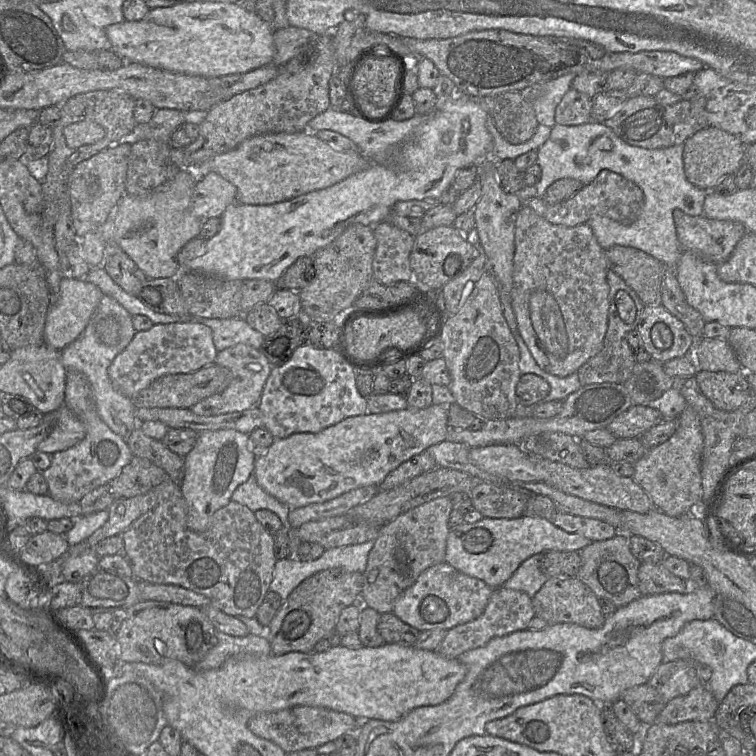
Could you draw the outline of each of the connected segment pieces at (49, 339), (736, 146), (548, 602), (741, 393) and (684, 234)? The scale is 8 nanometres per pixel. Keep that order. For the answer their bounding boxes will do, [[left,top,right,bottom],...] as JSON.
[[44,277,103,352],[683,127,746,191],[531,578,606,629],[695,370,750,411],[673,210,747,265]]

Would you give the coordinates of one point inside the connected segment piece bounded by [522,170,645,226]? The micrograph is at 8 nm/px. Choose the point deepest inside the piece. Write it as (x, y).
(610, 195)

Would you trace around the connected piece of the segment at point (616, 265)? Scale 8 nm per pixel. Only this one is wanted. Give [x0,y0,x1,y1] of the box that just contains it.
[605,245,666,305]

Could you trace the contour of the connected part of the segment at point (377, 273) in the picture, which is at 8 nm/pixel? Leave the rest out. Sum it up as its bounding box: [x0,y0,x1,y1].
[372,221,414,285]

